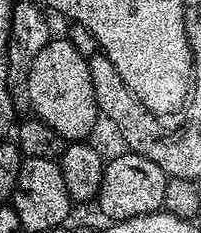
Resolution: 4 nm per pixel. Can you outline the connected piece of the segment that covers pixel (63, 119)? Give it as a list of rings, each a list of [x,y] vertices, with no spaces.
[[[53,38],[33,58],[33,70],[29,70],[29,102],[31,112],[59,135],[64,142],[83,142],[88,139],[93,124],[101,115],[95,95],[93,82],[89,78],[88,57],[77,54],[65,38]]]

